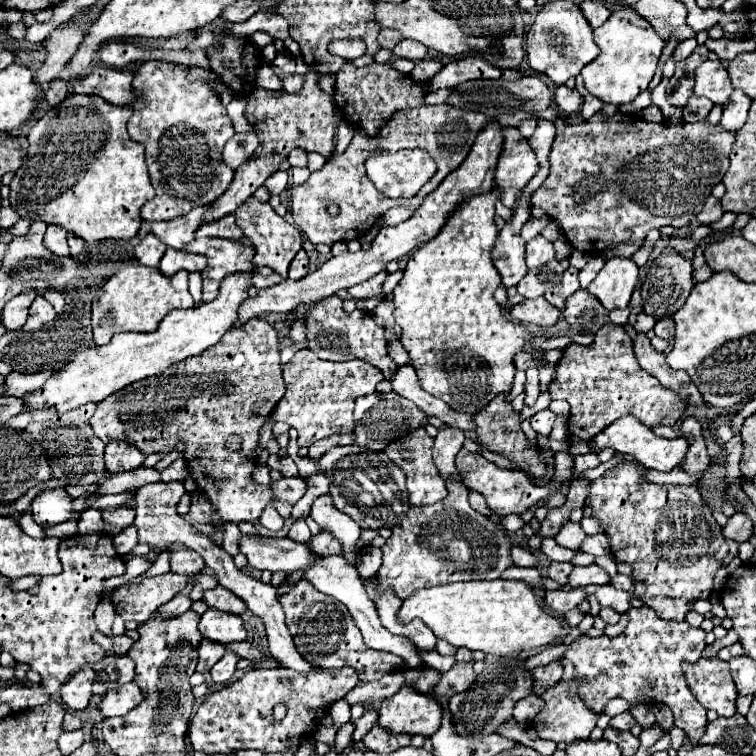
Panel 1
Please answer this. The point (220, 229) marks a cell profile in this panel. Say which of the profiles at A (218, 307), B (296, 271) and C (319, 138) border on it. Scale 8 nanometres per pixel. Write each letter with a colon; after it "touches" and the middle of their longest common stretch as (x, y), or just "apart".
A: apart
B: apart
C: touches (218, 218)

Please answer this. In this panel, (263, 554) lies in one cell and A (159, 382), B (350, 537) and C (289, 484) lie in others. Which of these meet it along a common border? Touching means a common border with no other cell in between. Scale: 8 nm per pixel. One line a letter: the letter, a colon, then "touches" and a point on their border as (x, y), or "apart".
A: touches (272, 536)
B: touches (348, 562)
C: apart

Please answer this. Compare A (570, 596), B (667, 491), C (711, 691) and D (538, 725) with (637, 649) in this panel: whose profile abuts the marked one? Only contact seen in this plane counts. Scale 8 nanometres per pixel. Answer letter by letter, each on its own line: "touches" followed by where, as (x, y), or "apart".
A: apart
B: touches (660, 616)
C: touches (687, 682)
D: touches (584, 702)

